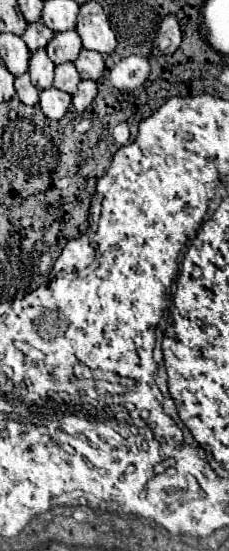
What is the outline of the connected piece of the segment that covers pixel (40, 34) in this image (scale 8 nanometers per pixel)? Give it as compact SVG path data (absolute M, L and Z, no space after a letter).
M41 21L39 23L29 23L21 39L27 43L29 53L35 53L37 49L47 47L47 43L53 39L53 31L47 29Z

